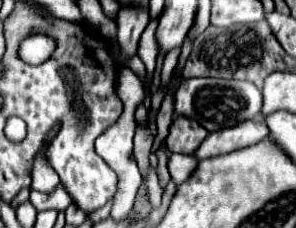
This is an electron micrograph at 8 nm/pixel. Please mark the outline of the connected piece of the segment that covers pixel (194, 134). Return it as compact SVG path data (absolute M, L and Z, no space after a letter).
M178 116L170 124L170 132L166 136L166 146L168 146L170 152L192 154L202 144L202 140L206 138L206 134L208 132L200 124L196 124L196 120Z

